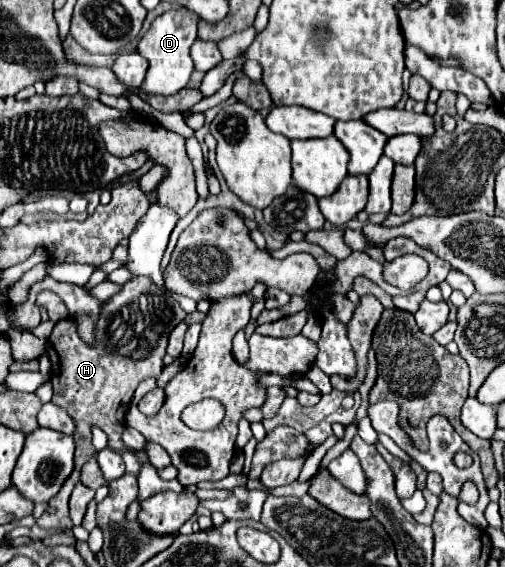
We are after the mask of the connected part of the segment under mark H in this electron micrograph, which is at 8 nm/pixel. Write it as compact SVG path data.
M132 278L128 280L120 292L108 298L102 304L98 322L94 326L94 344L86 344L80 334L74 318L64 318L54 324L54 330L46 342L46 354L52 362L52 384L54 398L52 402L64 408L76 424L72 434L76 442L74 452L74 472L48 502L48 508L38 518L38 526L44 530L73 528L68 516L68 496L78 482L82 464L96 454L92 448L92 426L100 426L108 437L108 447L114 452L124 452L128 446L122 442L122 432L126 426L128 406L132 402L136 386L162 372L162 358L166 354L168 334L176 324L184 320L186 312L178 306L178 302L166 296L150 278Z

